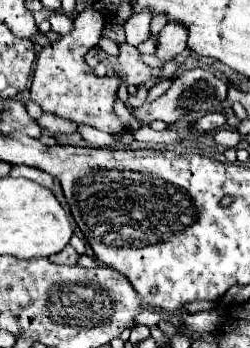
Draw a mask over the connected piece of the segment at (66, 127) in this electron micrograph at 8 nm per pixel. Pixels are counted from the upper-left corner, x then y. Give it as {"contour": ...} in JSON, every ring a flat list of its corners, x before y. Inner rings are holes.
{"contour":[[43,113,43,117,37,121,39,127,47,129,49,133,53,135,59,135,59,133,65,133,65,135,71,135,77,131,77,123,69,121,69,119,61,119,57,115,49,115,49,113]]}

